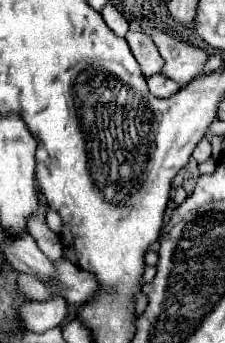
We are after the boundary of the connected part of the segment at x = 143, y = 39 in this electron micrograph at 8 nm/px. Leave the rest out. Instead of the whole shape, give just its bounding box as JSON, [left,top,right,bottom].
[126,31,164,77]

